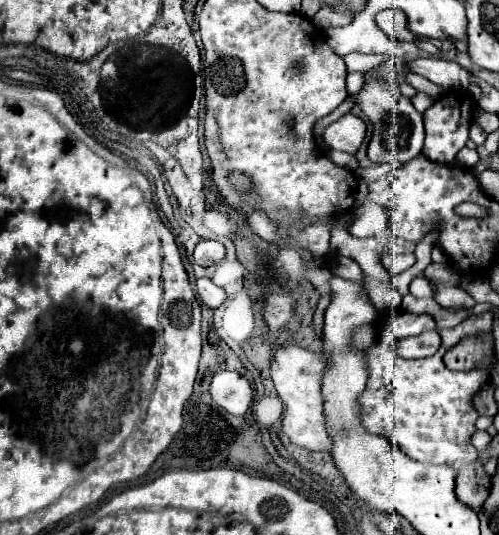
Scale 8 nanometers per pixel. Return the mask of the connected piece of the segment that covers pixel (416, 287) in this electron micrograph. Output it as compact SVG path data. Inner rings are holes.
M417 276L417 278L413 278L413 282L409 284L409 292L411 292L415 298L423 298L425 294L433 296L433 286L431 286L429 280L425 280L423 276Z

